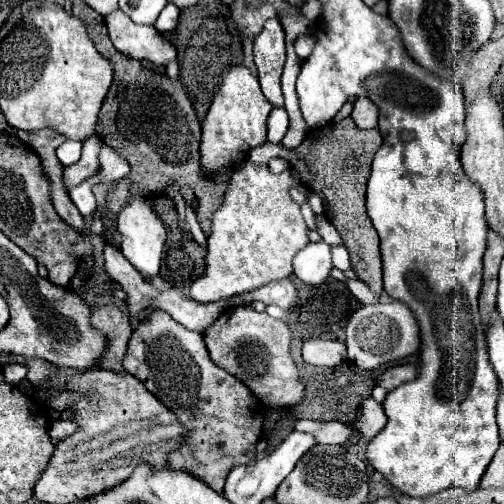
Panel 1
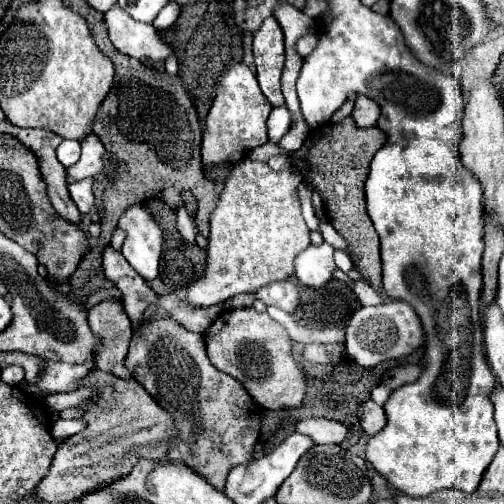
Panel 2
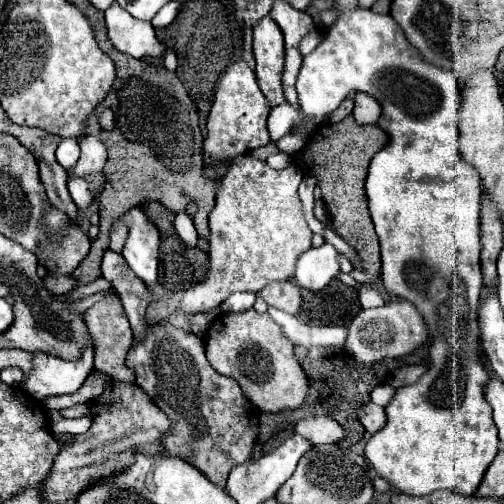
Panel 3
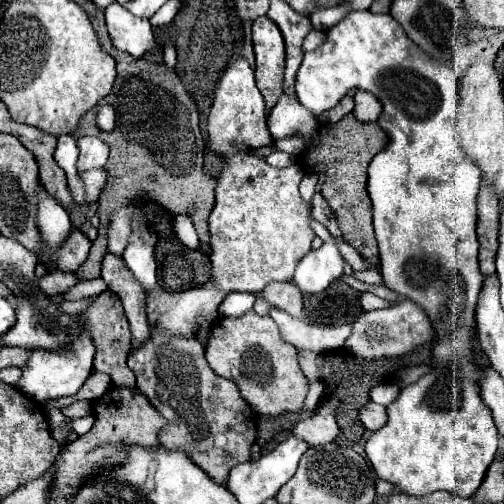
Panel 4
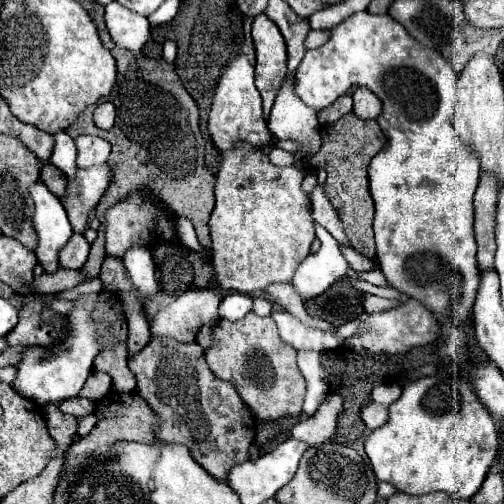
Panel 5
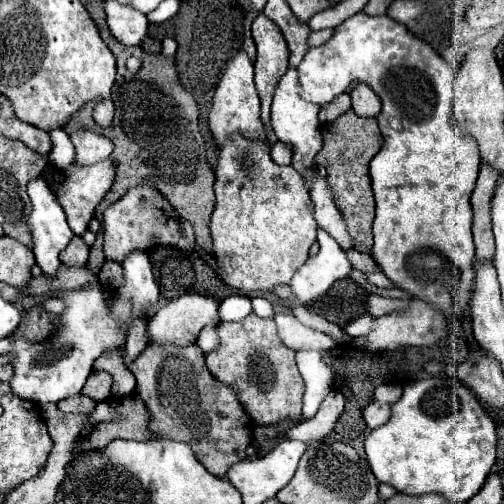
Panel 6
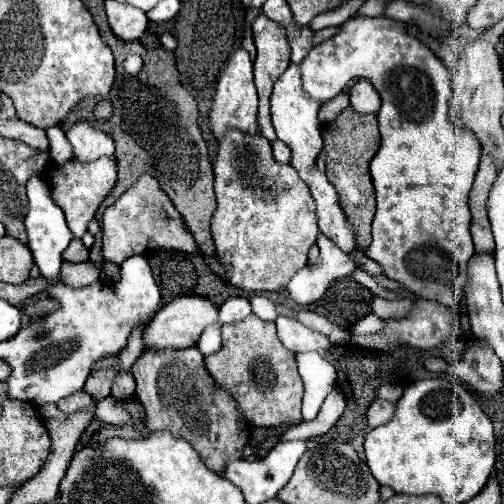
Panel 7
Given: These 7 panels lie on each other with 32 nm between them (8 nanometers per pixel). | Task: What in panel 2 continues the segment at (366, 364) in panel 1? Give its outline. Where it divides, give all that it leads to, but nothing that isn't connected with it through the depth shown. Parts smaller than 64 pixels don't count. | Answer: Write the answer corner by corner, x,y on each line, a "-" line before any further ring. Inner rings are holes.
390,300
378,306
360,308
346,327
345,349
348,358
365,368
374,368
380,362
396,360
412,354
424,342
424,330
418,314
408,302

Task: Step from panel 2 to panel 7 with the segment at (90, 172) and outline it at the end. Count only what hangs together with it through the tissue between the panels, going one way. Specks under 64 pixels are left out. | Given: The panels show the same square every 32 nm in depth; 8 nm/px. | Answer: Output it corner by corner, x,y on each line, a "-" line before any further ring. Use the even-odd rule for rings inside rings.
78,122
66,132
70,144
74,146
74,158
78,162
94,162
102,156
112,156
114,144
112,138
88,122

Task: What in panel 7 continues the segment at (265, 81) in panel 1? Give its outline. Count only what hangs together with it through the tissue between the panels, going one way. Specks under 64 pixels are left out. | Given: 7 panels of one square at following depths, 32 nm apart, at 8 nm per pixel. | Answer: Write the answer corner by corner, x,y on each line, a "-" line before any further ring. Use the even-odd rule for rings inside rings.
258,16
254,20
252,34
254,34
256,48
258,48
258,56
256,56
256,62
254,62
254,80
256,80
256,88
258,88
258,98
260,98
258,124
260,124
262,134
270,142
274,142
276,134
274,134
274,128
272,128
272,122
270,122
270,90
274,88
274,82
282,76
282,72
288,68
288,62
290,62
290,44
288,44
288,38
286,38
286,30
280,24
276,24
274,20
266,18
266,16

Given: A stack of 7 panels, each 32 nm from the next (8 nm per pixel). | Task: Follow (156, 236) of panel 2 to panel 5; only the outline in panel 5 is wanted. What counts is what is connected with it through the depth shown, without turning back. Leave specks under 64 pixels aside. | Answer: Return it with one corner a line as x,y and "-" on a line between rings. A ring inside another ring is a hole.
134,244
124,254
124,264
126,264
126,270
130,274
132,284
138,288
140,300
146,302
148,298
152,298
158,292
156,274
154,274
156,266
154,266
154,260
152,260
152,248
142,246
142,244

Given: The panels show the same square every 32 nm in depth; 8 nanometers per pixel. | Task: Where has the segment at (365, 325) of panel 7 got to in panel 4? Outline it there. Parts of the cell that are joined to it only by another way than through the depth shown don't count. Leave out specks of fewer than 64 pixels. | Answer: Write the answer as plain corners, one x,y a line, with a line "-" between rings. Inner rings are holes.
272,308
270,316
278,324
284,340
290,342
292,346
304,348
304,350
342,348
344,340
352,332
350,324
336,326
336,328
334,326
310,326
310,324
304,324
302,320
286,314
284,310
278,310
278,308

